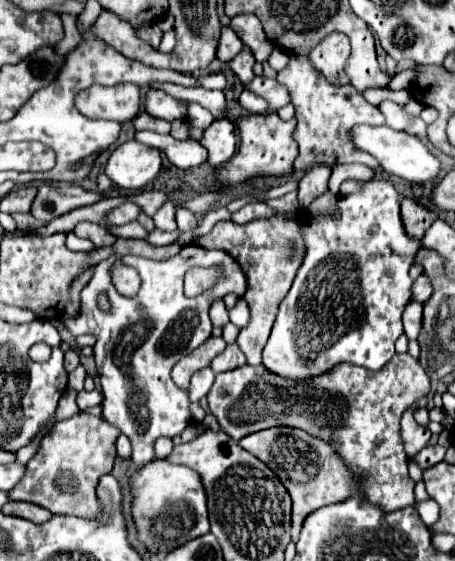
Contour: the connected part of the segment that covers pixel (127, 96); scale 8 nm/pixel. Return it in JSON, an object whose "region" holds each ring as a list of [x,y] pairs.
{"region":[[[122,83],[114,87],[92,85],[76,97],[76,109],[90,119],[112,119],[126,123],[140,111],[140,87]]]}

